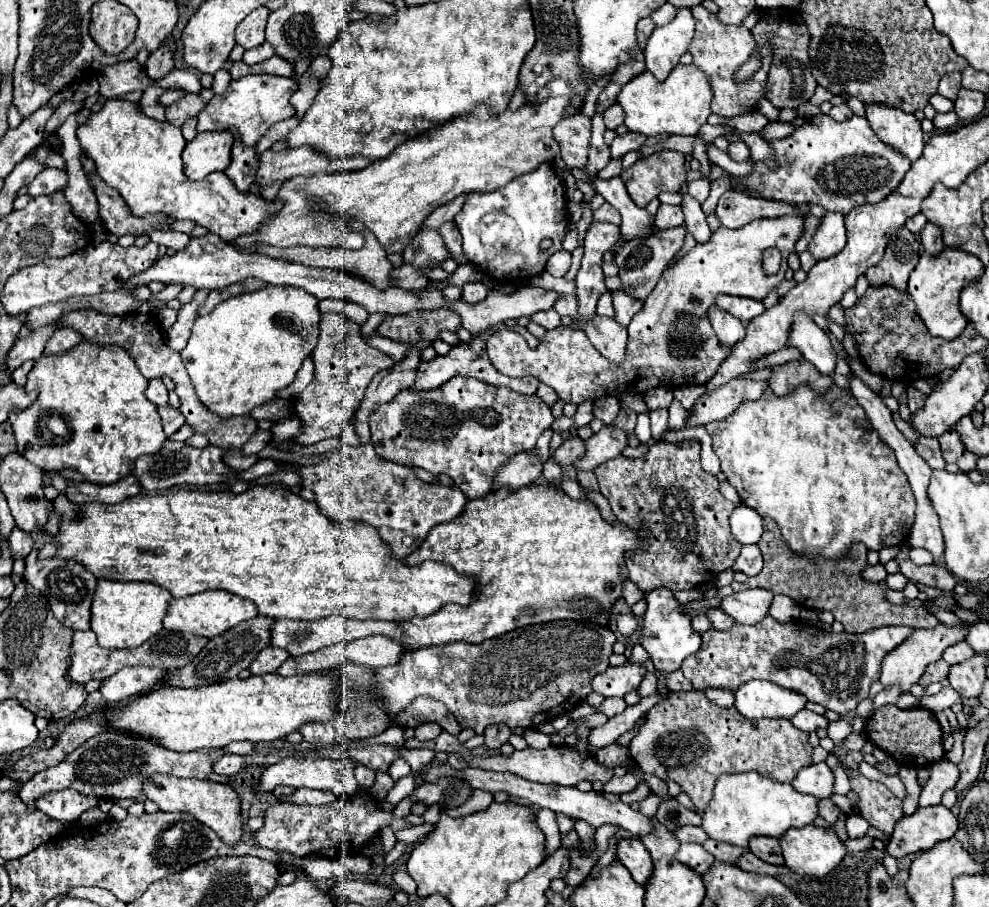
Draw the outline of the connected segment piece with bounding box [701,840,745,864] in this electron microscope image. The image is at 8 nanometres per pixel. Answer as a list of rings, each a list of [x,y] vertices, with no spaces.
[[[705,840],[701,846],[709,854],[713,854],[717,860],[731,862],[731,864],[733,864],[733,860],[737,860],[737,856],[741,856],[741,852],[745,852],[745,848],[737,848],[737,846],[731,846],[725,842],[715,842],[715,840]]]

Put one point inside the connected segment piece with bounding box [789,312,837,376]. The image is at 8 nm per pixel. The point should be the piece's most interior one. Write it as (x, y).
(806, 335)

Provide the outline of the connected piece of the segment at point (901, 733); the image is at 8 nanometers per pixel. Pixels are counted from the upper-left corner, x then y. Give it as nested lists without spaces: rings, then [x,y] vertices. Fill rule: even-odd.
[[[889,704],[885,708],[877,708],[873,712],[873,716],[869,716],[869,720],[867,720],[865,734],[869,736],[869,740],[875,746],[887,750],[901,766],[921,768],[921,766],[933,764],[945,756],[941,726],[939,726],[935,714],[925,708],[901,710],[893,704]]]

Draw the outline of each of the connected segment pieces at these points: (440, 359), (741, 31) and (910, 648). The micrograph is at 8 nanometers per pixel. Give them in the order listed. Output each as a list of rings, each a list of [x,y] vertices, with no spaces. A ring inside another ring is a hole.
[[[493,328],[483,332],[481,336],[473,336],[473,340],[469,344],[459,344],[455,348],[451,348],[451,352],[447,356],[437,356],[429,362],[421,362],[419,368],[417,368],[417,376],[415,376],[415,384],[411,386],[413,390],[417,392],[423,392],[423,390],[435,390],[439,386],[443,386],[447,380],[451,380],[453,376],[461,374],[461,376],[473,376],[477,380],[483,380],[487,384],[493,384],[493,386],[507,386],[519,394],[535,394],[537,386],[539,386],[539,380],[533,378],[533,376],[525,376],[525,378],[509,378],[509,376],[503,376],[489,360],[487,356],[487,350],[485,350],[485,342],[487,338],[493,334]]]
[[[701,4],[691,8],[693,18],[697,22],[695,28],[695,36],[689,44],[689,54],[693,56],[693,66],[701,68],[707,74],[709,86],[713,90],[713,102],[711,102],[711,112],[723,116],[723,118],[733,118],[739,114],[745,114],[747,110],[753,110],[757,100],[765,96],[765,80],[767,80],[767,72],[769,72],[769,64],[771,64],[771,52],[769,48],[757,48],[751,32],[745,26],[737,26],[737,28],[725,28],[715,14],[707,12]],[[755,50],[761,50],[761,58],[763,64],[759,66],[759,70],[745,82],[735,82],[735,72],[741,64],[745,64]]]
[[[939,624],[939,626],[931,628],[931,630],[915,630],[915,634],[909,640],[905,640],[905,644],[899,644],[893,652],[889,652],[885,656],[879,682],[885,688],[899,684],[901,686],[901,694],[907,694],[909,688],[919,682],[919,678],[923,676],[925,668],[931,662],[937,662],[947,646],[957,644],[959,640],[963,640],[965,638],[965,632],[967,632],[967,628],[951,628],[951,626],[945,626],[945,624]]]

